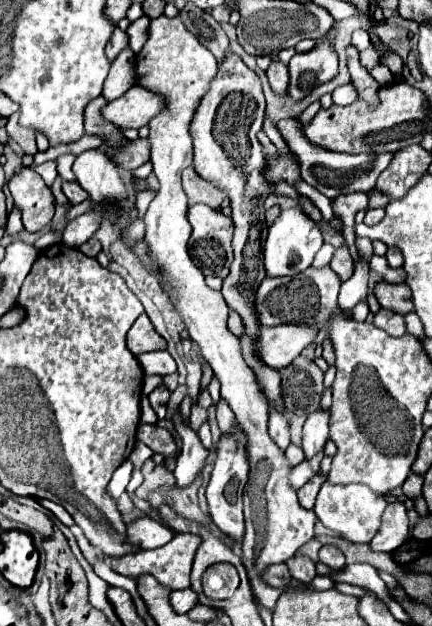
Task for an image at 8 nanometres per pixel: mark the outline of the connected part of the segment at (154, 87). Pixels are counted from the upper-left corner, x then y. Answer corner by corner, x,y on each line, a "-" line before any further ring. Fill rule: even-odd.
159,16
151,20
147,42
135,56
135,72
139,86
161,94
165,100
165,108
149,122
151,164
161,188
143,218
147,224
145,240
149,244
151,256
163,272
163,290
175,302
185,326
189,328
191,340
199,344
203,358
213,368
215,378
221,384
221,398
229,404
235,414
237,426
245,434
247,460
251,462
251,470
247,486
243,490
247,532
241,544
241,560
247,570
255,602
263,608
273,610
281,592
306,586
302,582
291,581
285,588
271,588
269,584
265,584
263,574
271,564
289,560
305,542
309,542
309,538
313,538
313,526
317,518
315,512
301,508
295,488
289,484
291,466
285,460
283,450
279,450
267,434
269,402
255,378
255,372
243,360
239,338
227,330
229,306
223,300
221,292
215,292
205,284
205,276
193,264
187,252
191,224
187,222
187,194
181,188
181,172
193,162
193,140
189,134
189,124
203,94
207,94
209,90
209,82
217,74
217,60
199,40
195,40
195,36
183,26
179,16

